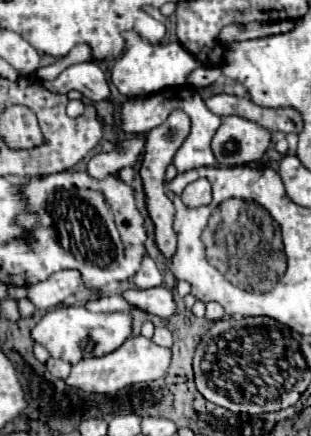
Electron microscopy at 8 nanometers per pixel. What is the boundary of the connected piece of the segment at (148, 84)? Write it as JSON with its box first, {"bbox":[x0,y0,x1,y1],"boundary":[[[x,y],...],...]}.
{"bbox":[111,33,201,97],"boundary":[[[127,33],[125,37],[125,53],[119,57],[113,65],[111,79],[113,85],[119,89],[125,97],[147,97],[149,93],[157,93],[165,87],[173,85],[185,85],[187,75],[201,67],[201,63],[181,47],[181,43],[167,43],[167,45],[151,45],[149,41],[143,41],[137,33]]]}

